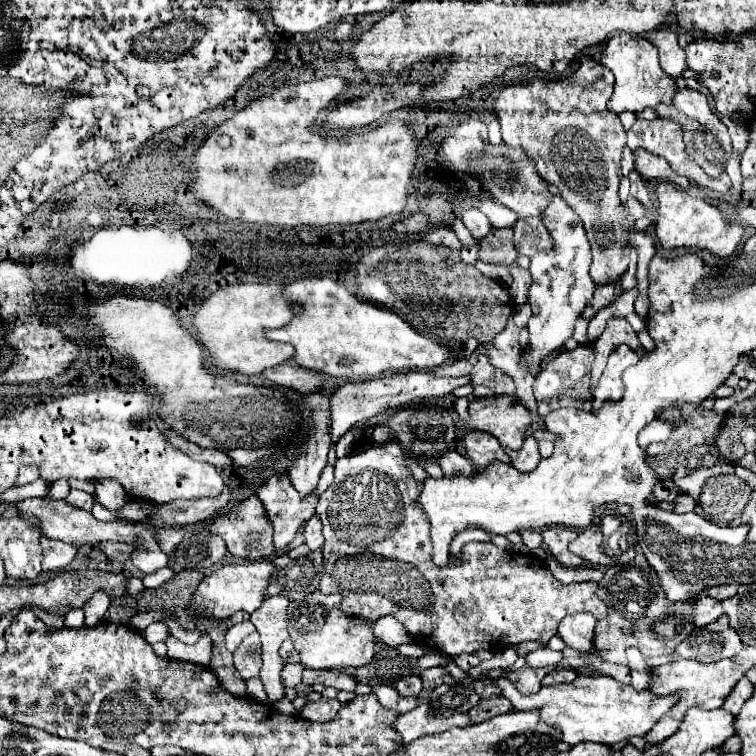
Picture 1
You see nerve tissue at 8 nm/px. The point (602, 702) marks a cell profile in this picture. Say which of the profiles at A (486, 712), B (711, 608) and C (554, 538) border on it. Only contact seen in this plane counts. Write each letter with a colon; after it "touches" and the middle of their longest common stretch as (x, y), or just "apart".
A: touches (506, 701)
B: apart
C: apart

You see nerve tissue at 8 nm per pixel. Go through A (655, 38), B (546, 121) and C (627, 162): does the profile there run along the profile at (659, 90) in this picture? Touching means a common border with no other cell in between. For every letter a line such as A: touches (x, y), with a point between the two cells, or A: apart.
A: touches (658, 57)
B: touches (612, 87)
C: apart

